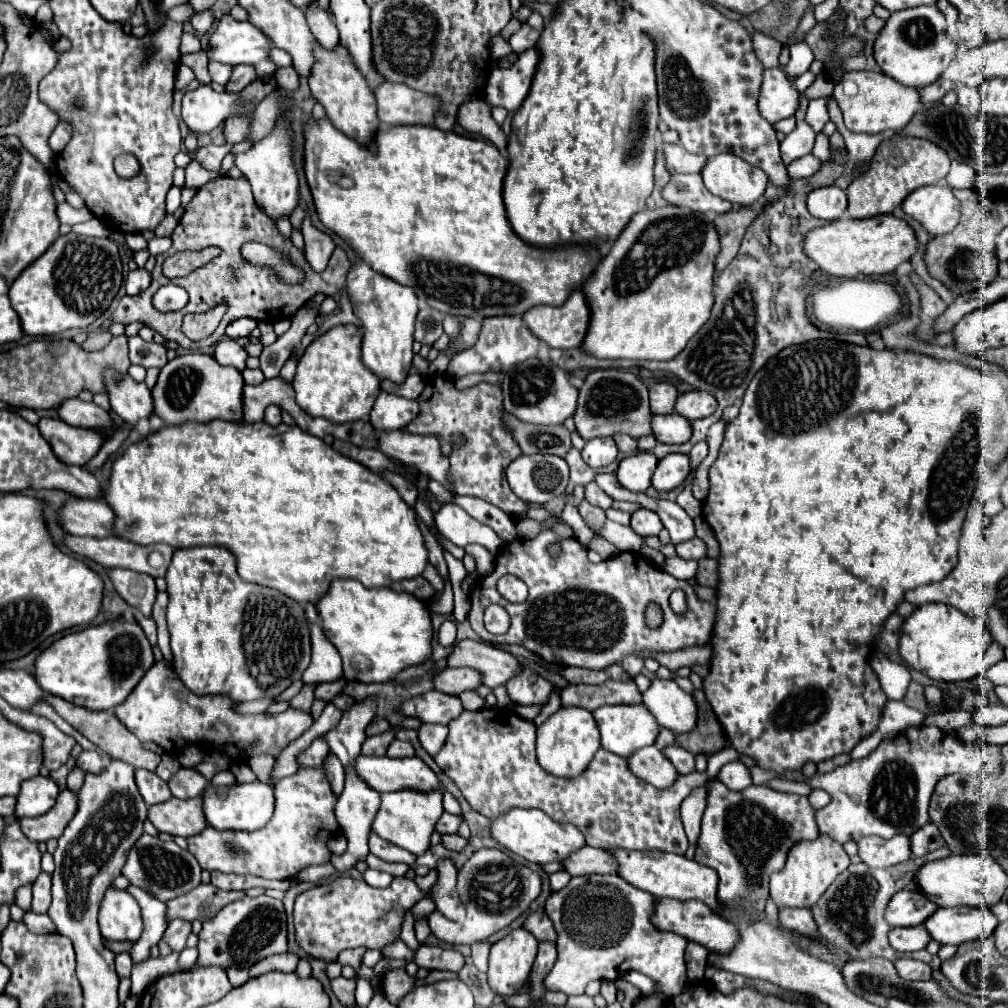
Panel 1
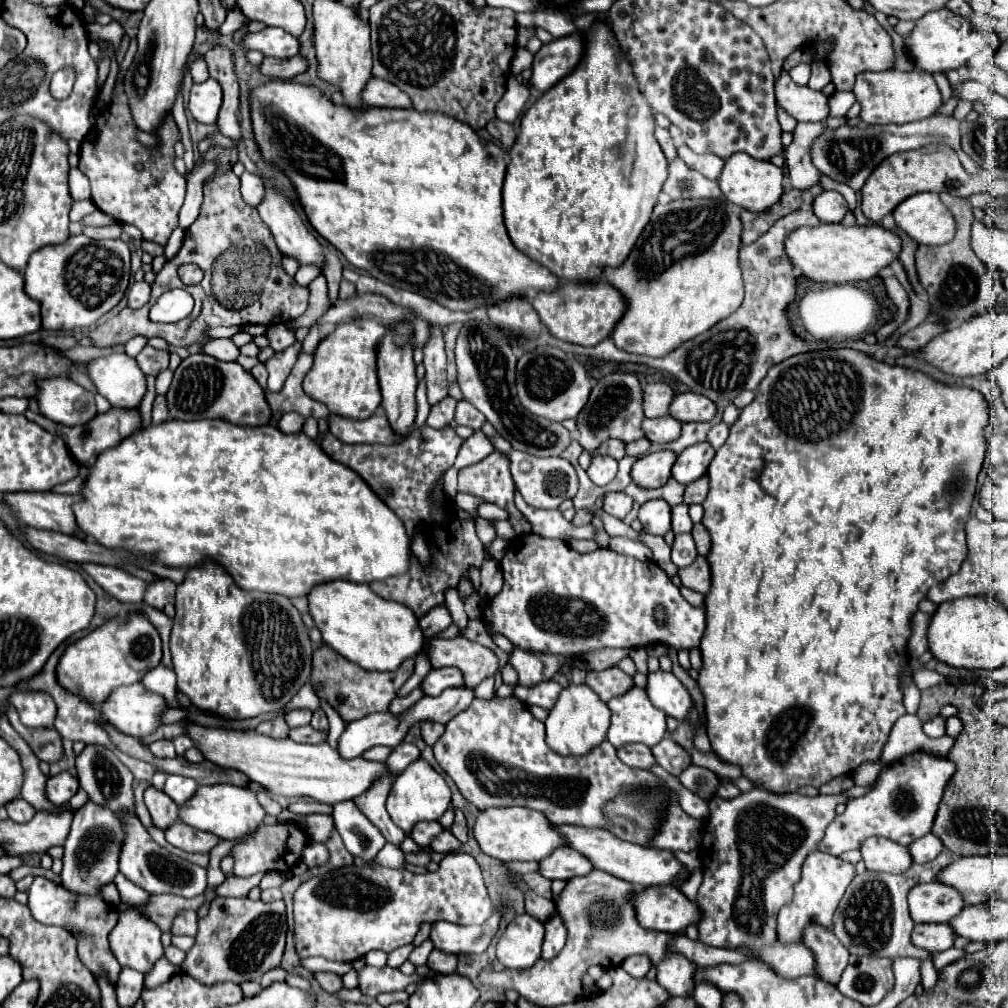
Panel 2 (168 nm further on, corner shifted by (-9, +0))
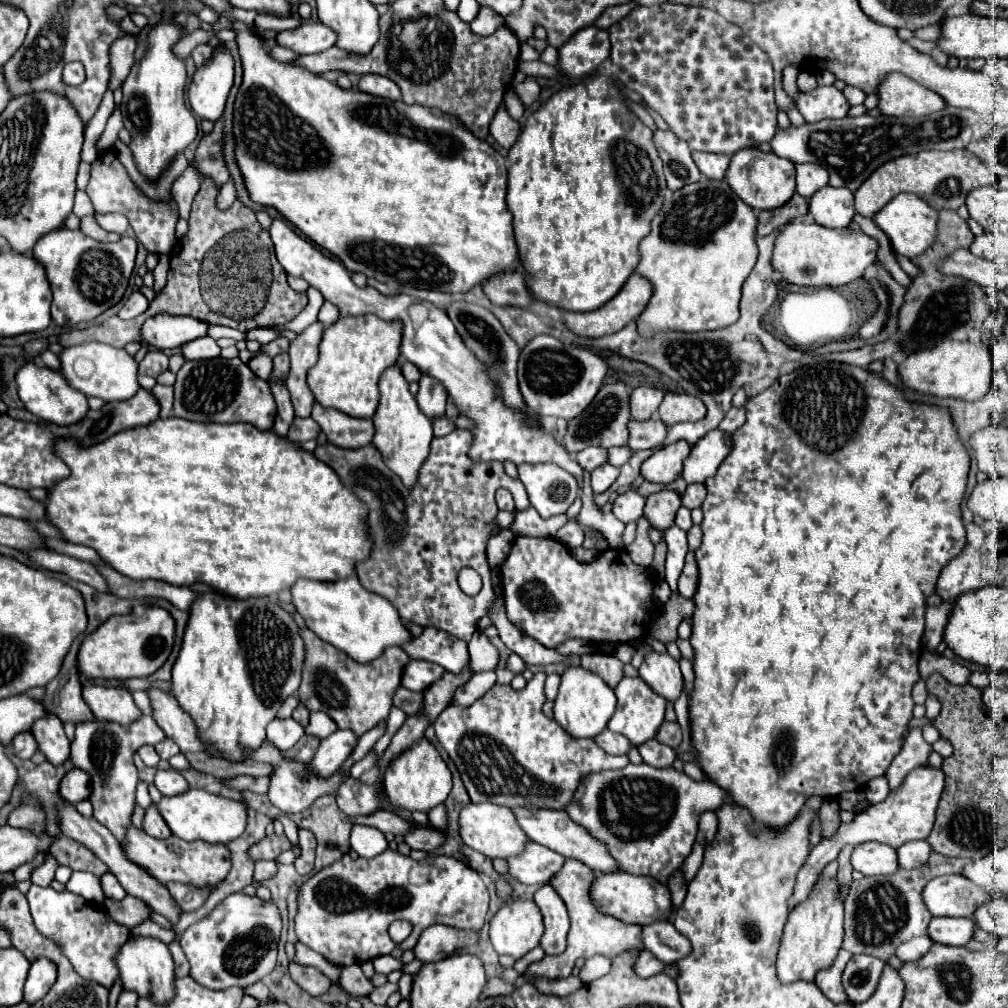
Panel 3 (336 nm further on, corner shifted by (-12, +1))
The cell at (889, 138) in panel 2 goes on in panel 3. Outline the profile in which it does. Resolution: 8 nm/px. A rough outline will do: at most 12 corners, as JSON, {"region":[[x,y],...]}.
{"region":[[972,111],[862,115],[776,131],[852,193],[886,161],[964,149]]}

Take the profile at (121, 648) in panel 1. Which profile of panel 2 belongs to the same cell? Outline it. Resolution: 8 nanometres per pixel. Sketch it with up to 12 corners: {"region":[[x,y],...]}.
{"region":[[147,618],[67,646],[57,680],[93,706],[161,662]]}

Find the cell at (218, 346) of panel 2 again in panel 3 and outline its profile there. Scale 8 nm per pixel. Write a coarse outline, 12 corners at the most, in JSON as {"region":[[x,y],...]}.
{"region":[[212,337],[182,345],[186,361],[218,357],[220,347]]}

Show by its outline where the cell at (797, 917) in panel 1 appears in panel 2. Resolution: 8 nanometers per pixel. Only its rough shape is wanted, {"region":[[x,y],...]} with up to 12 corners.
{"region":[[805,928],[805,946],[817,960],[817,976],[837,984],[847,948],[831,928]]}

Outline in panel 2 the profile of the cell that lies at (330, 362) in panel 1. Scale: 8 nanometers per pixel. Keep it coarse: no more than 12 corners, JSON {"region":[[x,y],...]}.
{"region":[[339,324],[315,350],[303,390],[331,414],[377,412],[375,348],[387,328]]}

